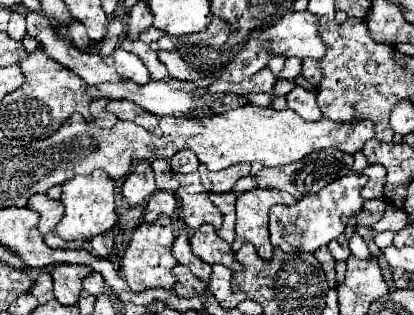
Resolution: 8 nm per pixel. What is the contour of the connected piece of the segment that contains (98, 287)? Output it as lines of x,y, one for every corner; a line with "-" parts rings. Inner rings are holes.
95,271
89,277
83,279
83,289
89,291
91,295
101,295
103,293
103,287
105,287
103,277
99,273
95,273

